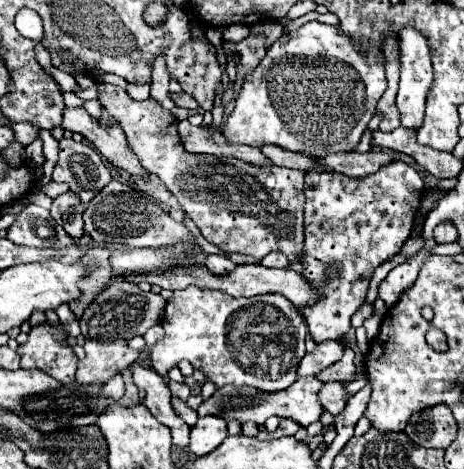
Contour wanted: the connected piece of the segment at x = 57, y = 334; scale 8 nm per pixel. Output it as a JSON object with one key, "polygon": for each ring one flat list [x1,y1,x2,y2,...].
{"polygon":[[49,321,31,327,25,345,19,345,21,369,43,369,47,375,67,383,75,379,77,355,67,345,69,333,63,325,53,327]]}

